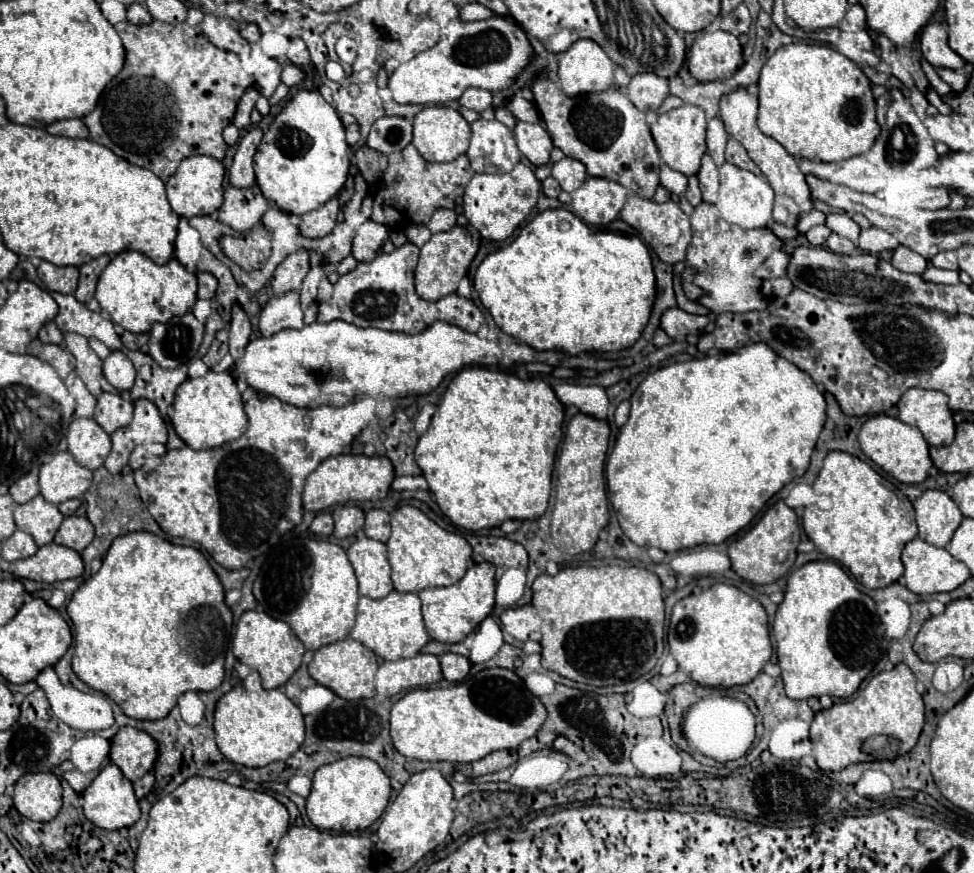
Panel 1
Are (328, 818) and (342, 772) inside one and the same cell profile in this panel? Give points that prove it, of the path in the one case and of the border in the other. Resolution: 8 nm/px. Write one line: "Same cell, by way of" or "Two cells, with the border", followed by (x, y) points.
Same cell, by way of (339, 796)

